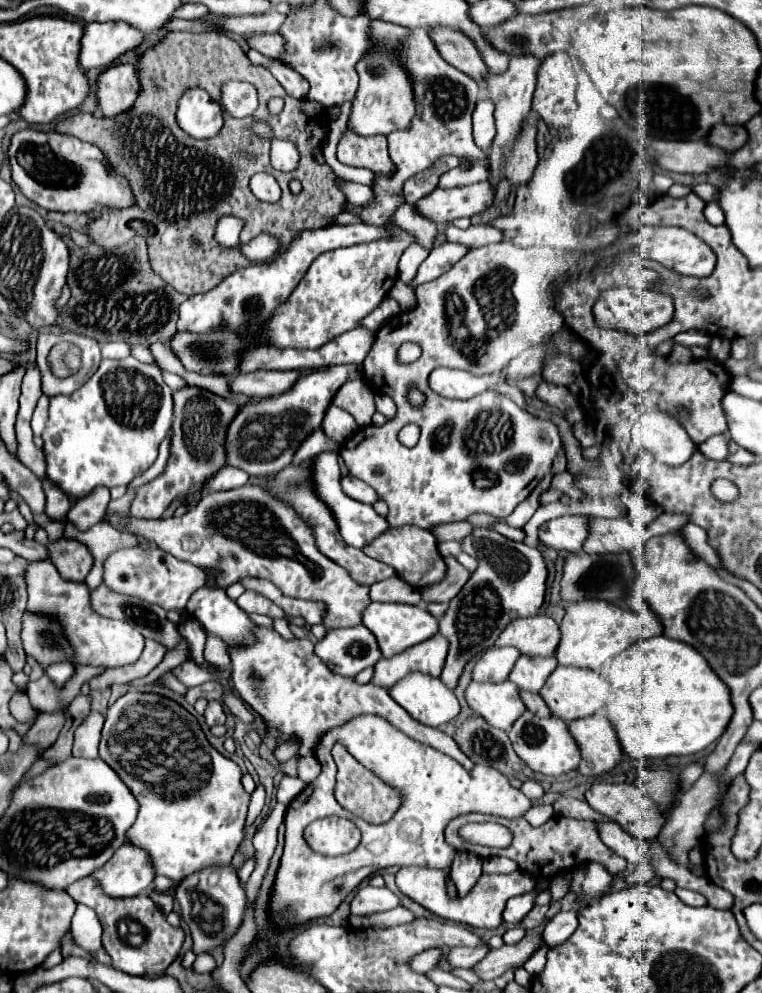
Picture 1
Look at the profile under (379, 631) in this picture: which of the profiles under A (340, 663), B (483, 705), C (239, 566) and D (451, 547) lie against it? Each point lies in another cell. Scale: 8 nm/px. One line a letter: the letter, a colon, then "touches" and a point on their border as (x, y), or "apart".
A: touches (373, 637)
B: apart
C: touches (361, 612)
D: apart

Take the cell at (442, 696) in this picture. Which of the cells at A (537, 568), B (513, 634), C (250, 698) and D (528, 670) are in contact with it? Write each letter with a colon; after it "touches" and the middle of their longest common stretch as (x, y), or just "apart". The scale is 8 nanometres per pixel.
A: touches (444, 683)
B: apart
C: touches (408, 713)
D: apart

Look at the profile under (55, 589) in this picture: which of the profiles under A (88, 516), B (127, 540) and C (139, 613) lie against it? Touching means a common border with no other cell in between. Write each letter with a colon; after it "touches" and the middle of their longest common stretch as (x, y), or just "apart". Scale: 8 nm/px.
A: apart
B: touches (86, 585)
C: touches (114, 618)

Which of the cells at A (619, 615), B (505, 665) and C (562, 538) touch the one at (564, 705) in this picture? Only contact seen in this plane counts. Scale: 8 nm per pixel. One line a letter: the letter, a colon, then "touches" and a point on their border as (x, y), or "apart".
A: touches (577, 667)
B: apart
C: apart

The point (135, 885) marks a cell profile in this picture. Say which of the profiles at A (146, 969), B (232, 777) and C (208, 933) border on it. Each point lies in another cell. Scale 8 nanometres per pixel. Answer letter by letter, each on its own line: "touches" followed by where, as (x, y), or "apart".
A: touches (110, 895)
B: touches (146, 856)
C: apart

